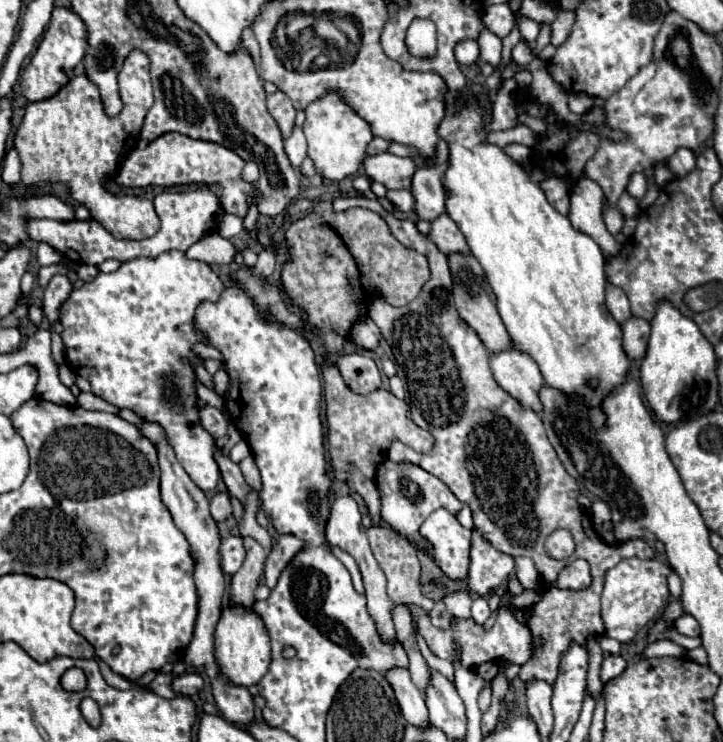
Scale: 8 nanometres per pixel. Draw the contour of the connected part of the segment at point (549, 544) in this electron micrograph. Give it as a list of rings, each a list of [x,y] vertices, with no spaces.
[[[567,529],[553,531],[547,537],[547,541],[545,541],[545,551],[553,559],[567,559],[567,557],[571,557],[571,553],[575,551],[575,543],[573,543],[571,533]]]

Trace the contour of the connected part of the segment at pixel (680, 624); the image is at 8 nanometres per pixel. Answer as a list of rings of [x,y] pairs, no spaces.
[[[682,615],[675,622],[675,629],[687,637],[699,636],[699,623],[691,615]]]

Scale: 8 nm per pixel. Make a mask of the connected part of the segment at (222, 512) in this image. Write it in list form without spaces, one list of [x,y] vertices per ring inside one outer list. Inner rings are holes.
[[[217,493],[211,499],[211,515],[217,523],[223,523],[229,515],[231,515],[231,503],[229,503],[229,495],[227,493]]]

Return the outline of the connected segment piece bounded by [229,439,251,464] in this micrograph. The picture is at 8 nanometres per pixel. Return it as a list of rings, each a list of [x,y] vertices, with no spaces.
[[[241,439],[241,441],[231,449],[229,458],[233,462],[239,464],[239,461],[241,461],[241,459],[245,459],[247,455],[251,455],[251,449],[249,449],[249,445]]]

